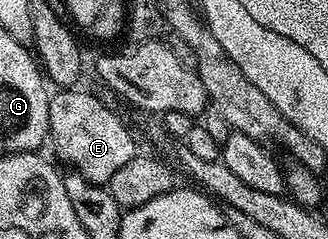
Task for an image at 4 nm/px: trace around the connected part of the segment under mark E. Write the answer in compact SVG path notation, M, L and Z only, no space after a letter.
M62 88L50 94L48 142L58 153L57 161L62 161L73 173L83 174L90 182L109 184L117 170L136 157L140 147L134 143L121 116L112 107L105 106L96 95L82 89Z

